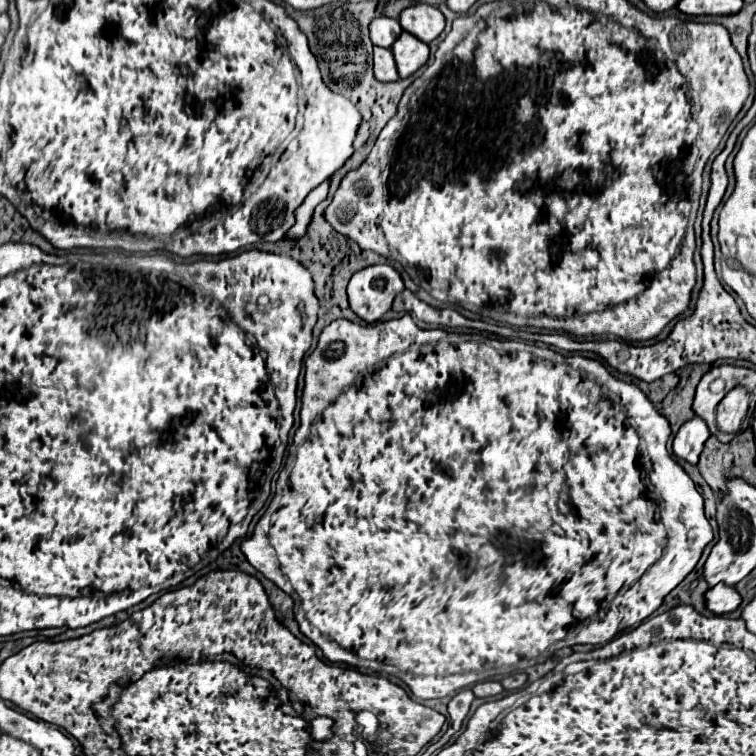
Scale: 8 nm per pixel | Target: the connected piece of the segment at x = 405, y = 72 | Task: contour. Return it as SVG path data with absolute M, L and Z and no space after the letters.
M402 32L398 36L398 40L392 44L392 52L396 58L396 68L400 78L408 78L428 60L428 44L408 32Z

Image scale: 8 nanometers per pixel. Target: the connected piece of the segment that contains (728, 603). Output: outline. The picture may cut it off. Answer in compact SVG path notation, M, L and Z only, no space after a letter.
M718 584L706 592L706 606L714 614L728 614L734 612L742 604L742 596L732 586Z

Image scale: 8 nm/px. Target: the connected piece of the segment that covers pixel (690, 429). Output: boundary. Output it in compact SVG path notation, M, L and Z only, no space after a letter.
M694 416L692 420L684 422L678 434L674 436L674 454L690 464L698 464L698 456L704 448L704 442L708 440L710 432L702 418Z

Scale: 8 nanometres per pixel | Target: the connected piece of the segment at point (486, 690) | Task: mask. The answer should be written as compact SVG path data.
M486 680L486 682L478 682L472 692L480 698L490 698L490 696L498 696L502 692L502 684L498 680Z

